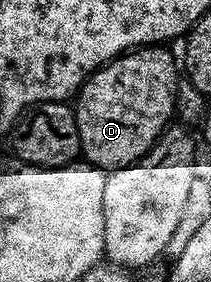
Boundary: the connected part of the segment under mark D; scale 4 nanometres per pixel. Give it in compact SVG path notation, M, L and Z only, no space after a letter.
M145 46L129 50L124 55L109 60L84 81L74 100L74 111L80 135L80 151L87 163L105 170L137 163L141 156L152 149L165 128L169 127L171 120L168 119L173 119L176 107L178 64L177 61L176 64L172 61L172 56L166 49L164 46Z

